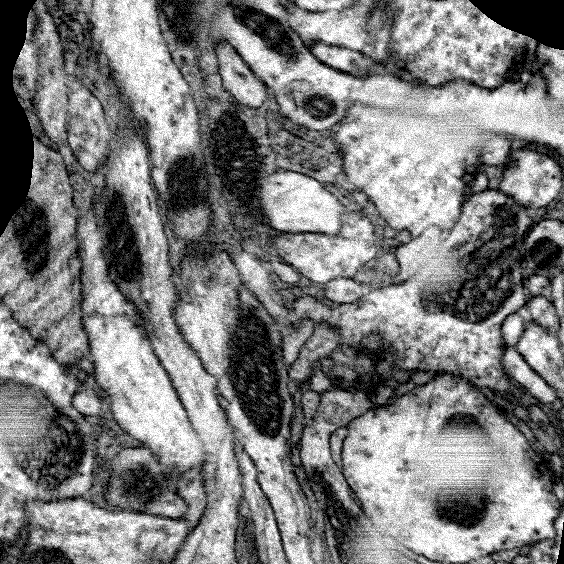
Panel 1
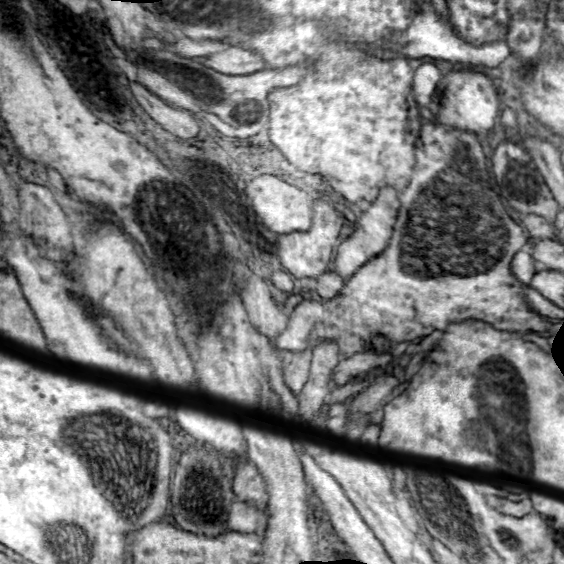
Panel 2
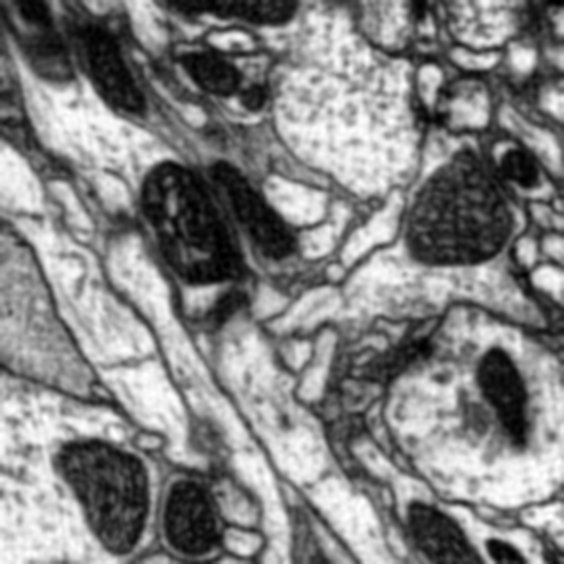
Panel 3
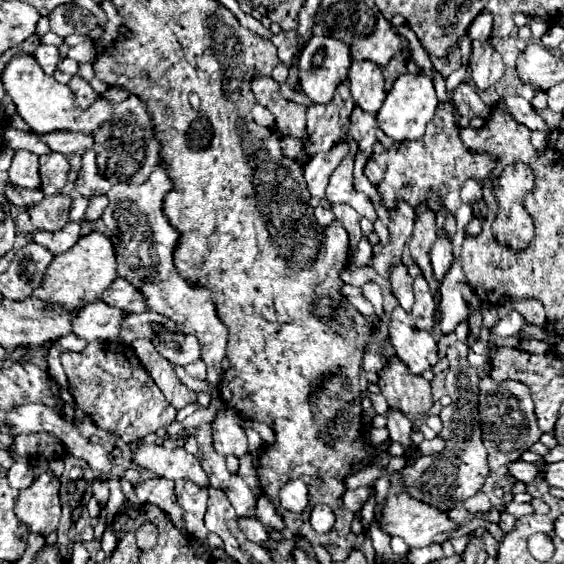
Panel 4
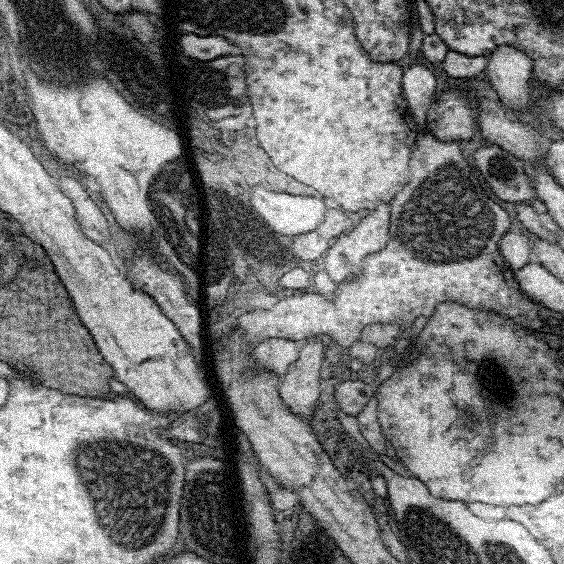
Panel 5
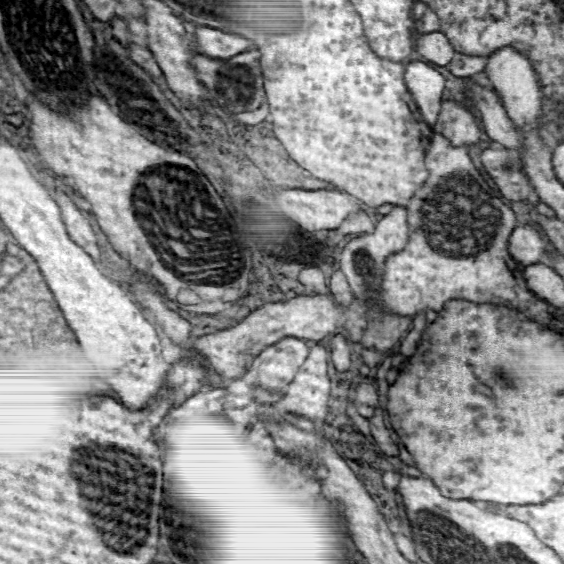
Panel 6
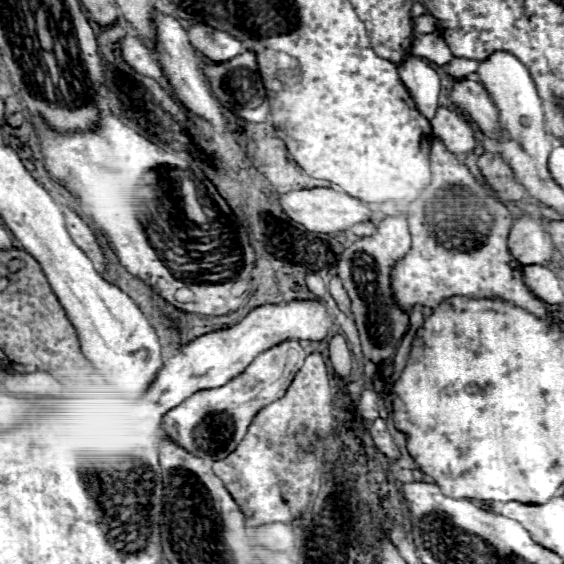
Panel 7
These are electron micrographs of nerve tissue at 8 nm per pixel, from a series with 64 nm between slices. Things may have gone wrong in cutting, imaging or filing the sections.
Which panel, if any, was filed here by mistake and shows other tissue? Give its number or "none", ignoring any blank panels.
4

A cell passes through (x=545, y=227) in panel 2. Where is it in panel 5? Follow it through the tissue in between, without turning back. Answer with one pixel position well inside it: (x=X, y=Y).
(x=541, y=225)

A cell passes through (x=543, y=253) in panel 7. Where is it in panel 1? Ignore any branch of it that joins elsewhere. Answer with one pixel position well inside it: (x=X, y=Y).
(x=512, y=329)

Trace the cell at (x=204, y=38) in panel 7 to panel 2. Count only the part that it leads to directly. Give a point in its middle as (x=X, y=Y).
(x=239, y=63)

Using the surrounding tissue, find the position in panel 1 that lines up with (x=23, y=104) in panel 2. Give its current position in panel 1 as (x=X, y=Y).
(x=107, y=19)

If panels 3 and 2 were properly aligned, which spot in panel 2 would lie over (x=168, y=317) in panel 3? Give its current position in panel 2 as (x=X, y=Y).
(x=163, y=341)

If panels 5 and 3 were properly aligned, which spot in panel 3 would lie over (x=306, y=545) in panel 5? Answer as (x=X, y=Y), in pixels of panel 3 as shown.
(x=315, y=543)

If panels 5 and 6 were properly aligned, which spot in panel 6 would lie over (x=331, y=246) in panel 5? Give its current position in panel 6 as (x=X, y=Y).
(x=350, y=242)

